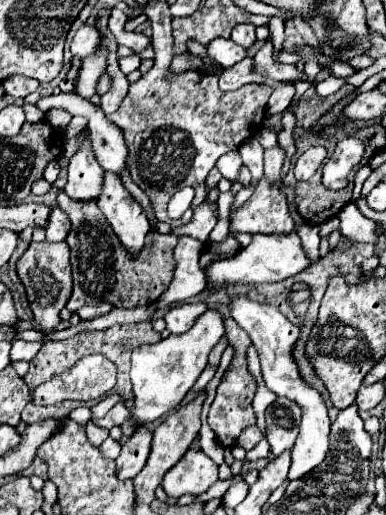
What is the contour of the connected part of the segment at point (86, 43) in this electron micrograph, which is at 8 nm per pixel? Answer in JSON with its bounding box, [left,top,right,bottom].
[71,24,99,58]

